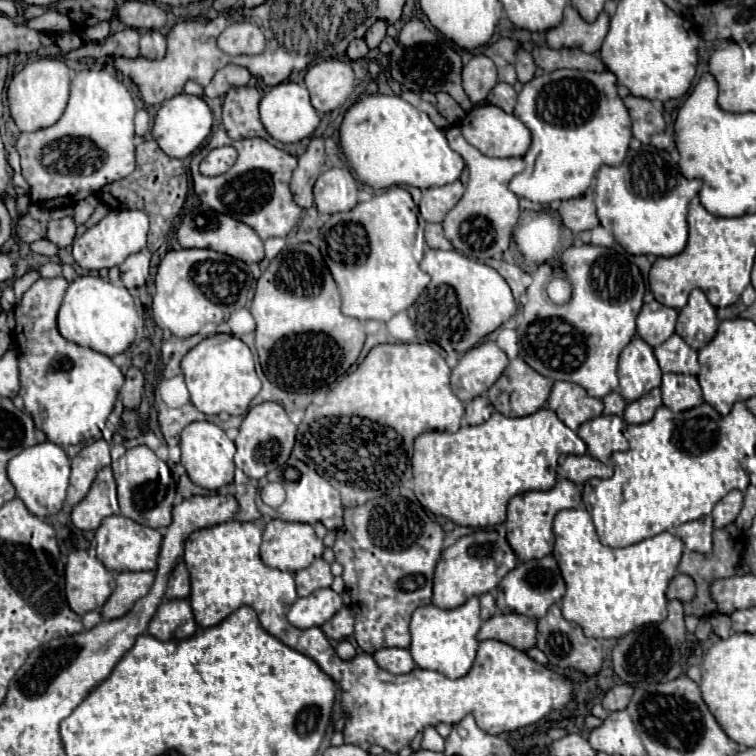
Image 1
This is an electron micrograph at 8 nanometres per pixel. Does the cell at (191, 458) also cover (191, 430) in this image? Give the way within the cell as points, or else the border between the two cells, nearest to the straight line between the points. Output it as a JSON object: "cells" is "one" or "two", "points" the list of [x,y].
{"cells":"one","points":[[188,452]]}

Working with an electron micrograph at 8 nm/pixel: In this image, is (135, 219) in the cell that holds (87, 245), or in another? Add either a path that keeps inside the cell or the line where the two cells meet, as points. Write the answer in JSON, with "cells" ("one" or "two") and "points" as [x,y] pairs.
{"cells":"one","points":[[112,241]]}

